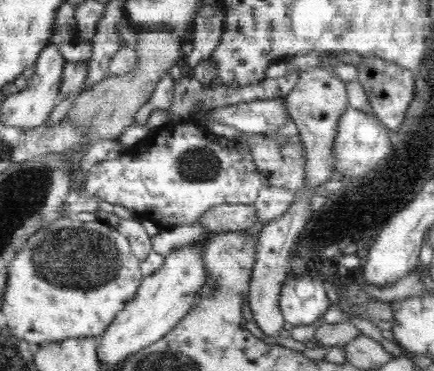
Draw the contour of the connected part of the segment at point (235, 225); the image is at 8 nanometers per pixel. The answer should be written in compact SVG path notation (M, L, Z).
M220 204L204 213L197 224L212 236L213 233L246 230L256 221L254 204Z

